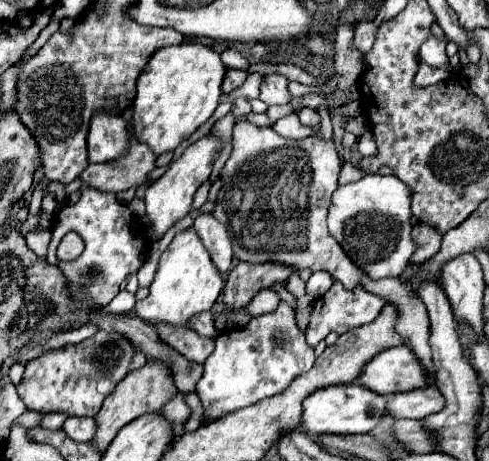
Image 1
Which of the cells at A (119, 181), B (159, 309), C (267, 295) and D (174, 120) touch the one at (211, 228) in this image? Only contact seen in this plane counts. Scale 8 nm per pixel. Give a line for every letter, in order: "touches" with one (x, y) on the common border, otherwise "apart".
A: apart
B: touches (208, 252)
C: apart
D: apart

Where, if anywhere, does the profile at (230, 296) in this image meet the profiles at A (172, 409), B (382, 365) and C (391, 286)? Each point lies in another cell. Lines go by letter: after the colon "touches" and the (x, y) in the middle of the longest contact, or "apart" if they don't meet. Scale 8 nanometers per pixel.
A: apart
B: apart
C: touches (269, 262)

